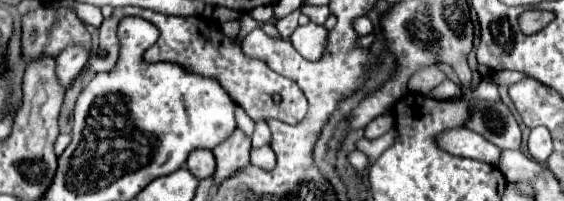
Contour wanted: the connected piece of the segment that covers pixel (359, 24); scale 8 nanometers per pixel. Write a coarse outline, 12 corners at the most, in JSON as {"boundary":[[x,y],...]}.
{"boundary":[[366,16],[354,20],[354,28],[360,36],[372,34],[374,24]]}

